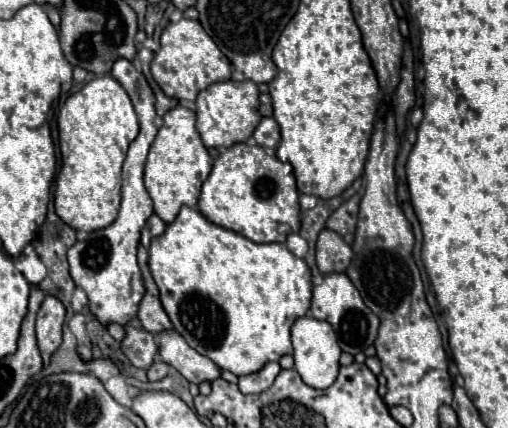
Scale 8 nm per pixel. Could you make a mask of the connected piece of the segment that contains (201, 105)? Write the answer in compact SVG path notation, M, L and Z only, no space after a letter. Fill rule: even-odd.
M218 81L198 93L196 99L196 129L206 147L230 147L246 141L262 115L258 111L258 87L254 81Z

